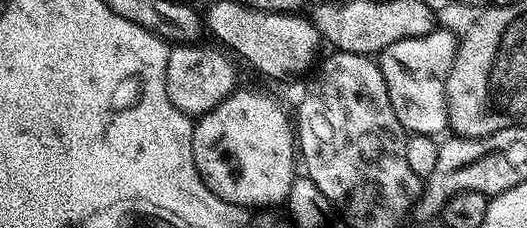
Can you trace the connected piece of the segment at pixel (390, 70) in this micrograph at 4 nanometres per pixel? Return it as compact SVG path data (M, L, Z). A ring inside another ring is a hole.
M437 27L424 37L390 43L390 47L378 55L382 79L386 79L386 91L390 91L392 110L405 133L436 137L449 128L447 83L456 59L457 46L457 34Z

